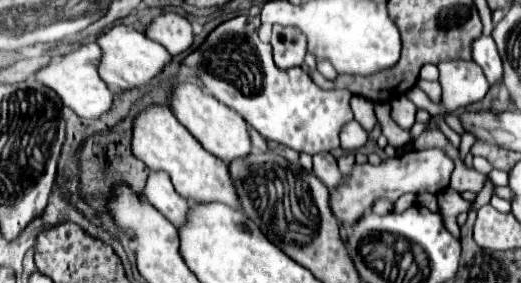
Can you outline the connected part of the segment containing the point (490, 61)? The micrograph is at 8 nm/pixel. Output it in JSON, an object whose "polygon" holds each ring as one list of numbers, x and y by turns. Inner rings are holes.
{"polygon":[[479,36,477,40,473,40,471,54,473,54,473,60,483,68,485,76,489,78,489,84,495,84,501,80,503,64,501,64,501,56,497,52,495,40,491,36]]}

